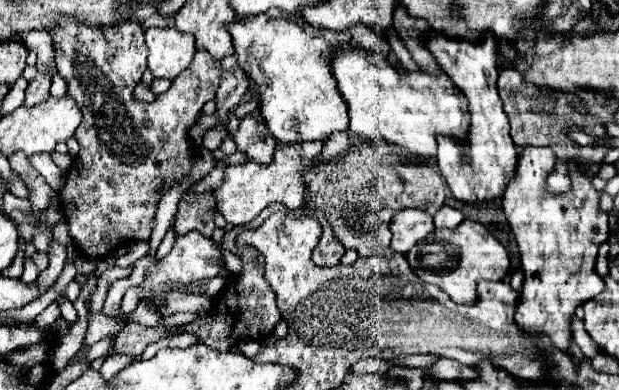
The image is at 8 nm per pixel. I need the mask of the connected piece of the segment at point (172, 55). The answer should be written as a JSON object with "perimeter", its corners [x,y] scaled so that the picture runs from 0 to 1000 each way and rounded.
{"perimeter":[[[241,72],[234,82],[241,123],[241,179],[250,200],[279,205],[312,154],[315,97],[286,72]]]}

